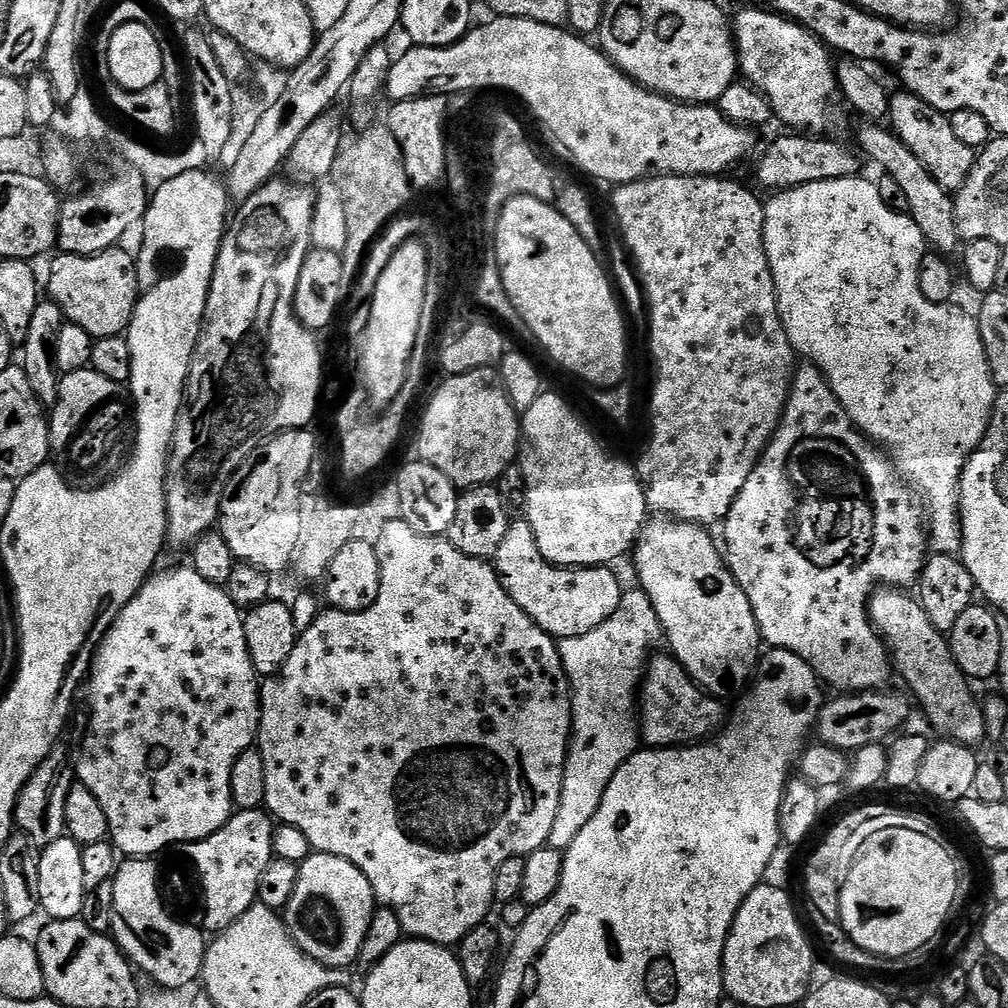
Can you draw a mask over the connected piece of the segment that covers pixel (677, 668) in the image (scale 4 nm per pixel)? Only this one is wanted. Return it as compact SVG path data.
M653 655L648 661L642 691L638 696L638 723L642 729L643 743L650 748L675 748L711 737L726 720L720 704L723 703L705 692L689 676L675 656Z

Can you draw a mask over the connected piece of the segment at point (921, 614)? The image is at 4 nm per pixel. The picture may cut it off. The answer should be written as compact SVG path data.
M881 586L872 593L867 606L872 626L879 632L880 639L884 641L895 671L898 676L900 672L901 678L908 683L909 690L907 689L907 691L911 693L914 700L914 695L916 695L915 703L917 705L920 703L924 707L929 722L940 731L941 737L969 746L985 743L984 709L978 696L976 700L975 694L972 693L973 685L968 677L960 669L958 662L954 662L954 654L948 645L948 636L938 631L934 622L930 622L930 618L926 618L926 610L920 604L919 599L915 595L908 595L912 594L891 586Z

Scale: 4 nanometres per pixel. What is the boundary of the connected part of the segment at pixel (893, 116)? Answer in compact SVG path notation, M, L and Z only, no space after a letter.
M900 90L897 96L891 97L888 106L888 120L891 131L901 140L926 166L926 170L948 193L959 192L960 187L966 182L970 170L976 165L977 149L965 146L955 136L954 130L950 127L948 116L930 106L925 100L920 100L907 90Z

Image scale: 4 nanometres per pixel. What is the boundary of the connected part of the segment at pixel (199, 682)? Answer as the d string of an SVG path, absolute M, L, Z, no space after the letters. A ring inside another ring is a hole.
M185 566L185 568L168 568L165 572L160 571L153 571L152 575L144 581L144 585L138 590L136 597L121 610L120 615L112 621L110 627L103 633L102 639L104 641L101 642L100 648L98 644L98 647L95 649L90 665L90 679L87 681L87 684L89 683L88 704L92 707L92 717L88 720L88 737L85 738L84 745L80 748L80 757L76 760L76 772L80 775L78 777L79 783L85 784L94 794L94 798L98 798L98 806L102 806L102 811L106 813L106 818L108 819L111 843L116 845L117 853L123 854L128 858L156 858L159 857L158 854L163 848L168 848L171 844L187 846L196 843L198 840L205 840L207 836L218 831L232 817L234 811L232 803L232 775L236 769L236 764L240 761L241 754L257 743L260 730L260 690L262 684L257 677L254 662L250 658L250 650L246 646L246 630L244 629L242 609L228 597L227 591L221 585L206 582L206 578L202 578L202 574L198 574L196 569L191 566Z

